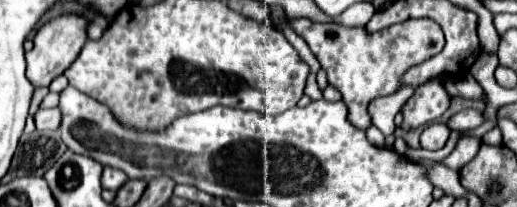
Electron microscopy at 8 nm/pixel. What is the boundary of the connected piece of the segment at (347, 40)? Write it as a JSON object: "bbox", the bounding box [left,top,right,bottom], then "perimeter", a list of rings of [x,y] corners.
{"bbox":[288,17,444,129],"perimeter":[[[288,17],[288,23],[308,43],[310,51],[328,73],[328,83],[342,93],[342,101],[350,111],[350,121],[358,129],[370,127],[368,101],[398,91],[400,77],[408,67],[426,61],[444,47],[444,33],[440,25],[426,17],[410,19],[372,35],[368,35],[362,27],[350,29],[336,23],[314,23],[304,17]]]}

